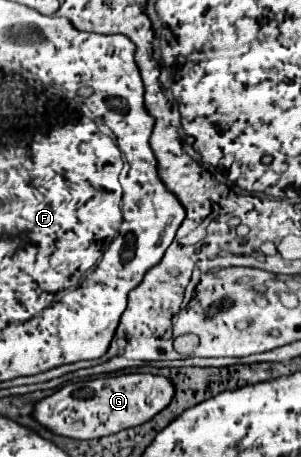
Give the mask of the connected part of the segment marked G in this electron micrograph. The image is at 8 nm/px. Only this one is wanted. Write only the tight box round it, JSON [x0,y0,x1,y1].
[34,374,176,440]

